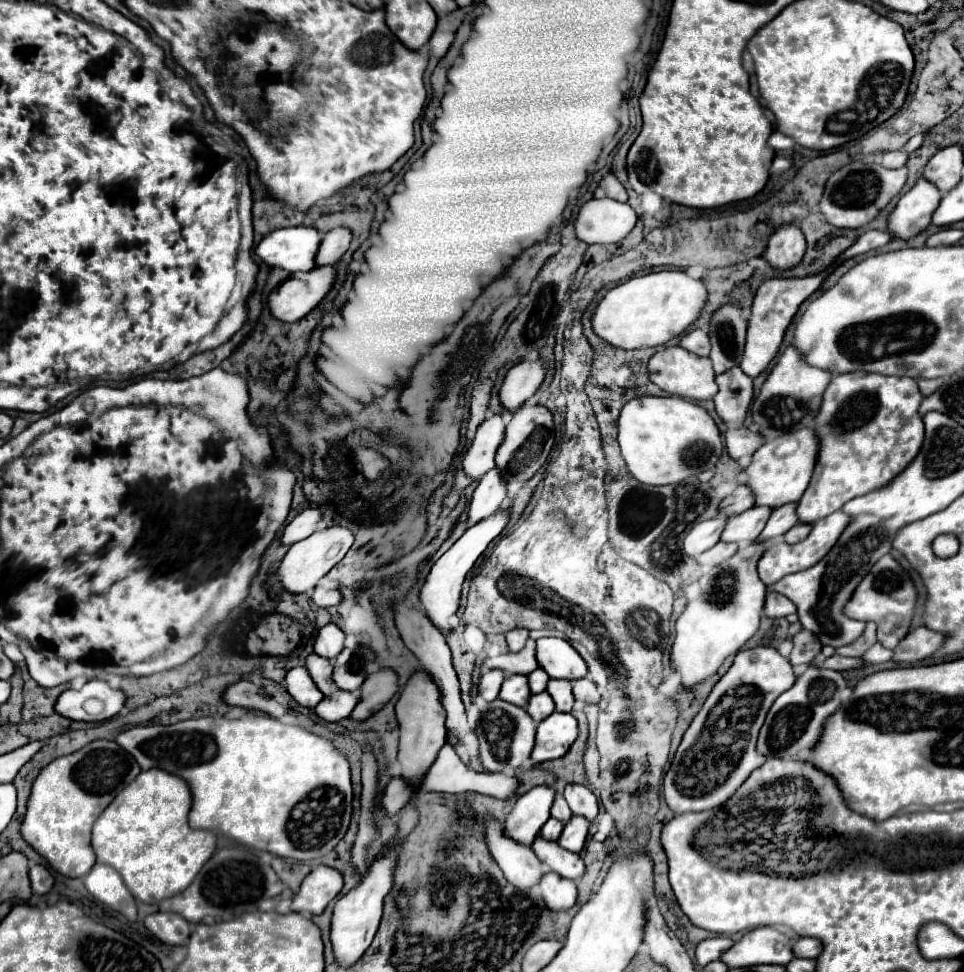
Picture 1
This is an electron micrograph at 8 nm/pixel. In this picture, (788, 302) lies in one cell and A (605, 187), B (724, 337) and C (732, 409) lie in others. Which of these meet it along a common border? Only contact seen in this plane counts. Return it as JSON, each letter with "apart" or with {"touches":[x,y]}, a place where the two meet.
{"A":"apart","B":{"touches":[744,341]},"C":{"touches":[745,372]}}

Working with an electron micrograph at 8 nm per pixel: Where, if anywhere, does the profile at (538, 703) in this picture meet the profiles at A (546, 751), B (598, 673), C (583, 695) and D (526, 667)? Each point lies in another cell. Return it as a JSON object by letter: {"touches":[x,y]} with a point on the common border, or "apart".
{"A":{"touches":[546,717]},"B":"apart","C":"apart","D":"apart"}

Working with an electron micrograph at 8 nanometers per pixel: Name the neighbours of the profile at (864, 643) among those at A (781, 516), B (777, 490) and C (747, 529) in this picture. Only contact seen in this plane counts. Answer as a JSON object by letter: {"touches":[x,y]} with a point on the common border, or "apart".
{"A":"apart","B":"apart","C":"apart"}

